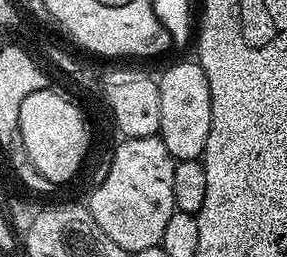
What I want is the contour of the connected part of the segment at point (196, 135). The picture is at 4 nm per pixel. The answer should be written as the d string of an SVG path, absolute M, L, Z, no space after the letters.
M199 62L176 63L159 72L160 96L162 97L162 121L158 137L166 145L172 158L200 159L206 149L206 137L212 128L212 102L210 85Z

